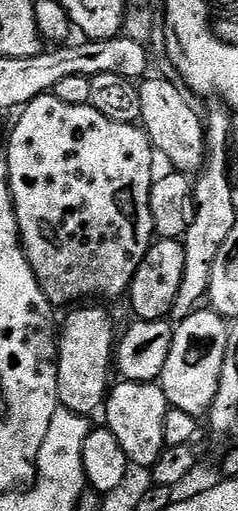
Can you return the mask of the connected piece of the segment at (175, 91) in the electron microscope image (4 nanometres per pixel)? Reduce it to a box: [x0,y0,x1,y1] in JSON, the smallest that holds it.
[139,77,207,175]

